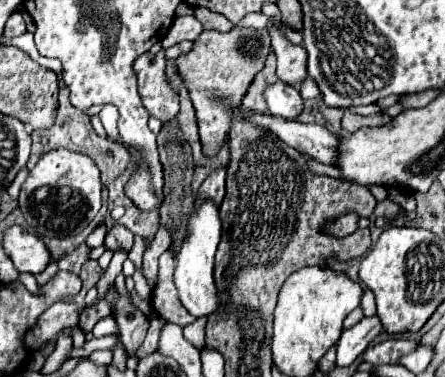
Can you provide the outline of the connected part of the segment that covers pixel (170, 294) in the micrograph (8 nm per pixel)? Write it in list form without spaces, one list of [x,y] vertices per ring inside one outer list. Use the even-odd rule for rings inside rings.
[[[168,248],[160,256],[160,272],[158,272],[158,282],[154,286],[154,292],[152,292],[152,308],[166,322],[186,326],[186,324],[194,322],[196,318],[178,300],[178,292],[176,292],[176,286],[172,282],[174,260],[176,260],[174,248]]]

